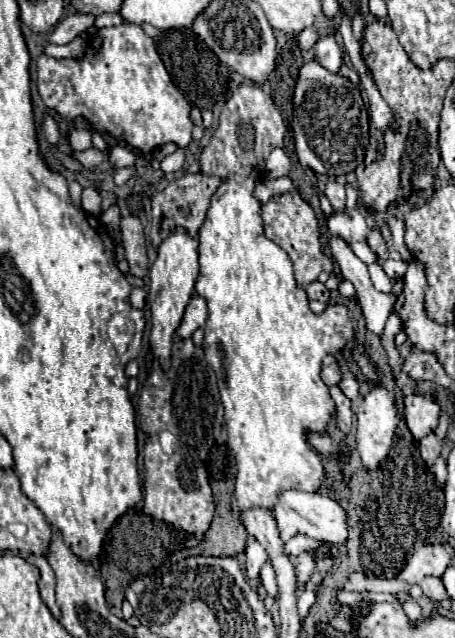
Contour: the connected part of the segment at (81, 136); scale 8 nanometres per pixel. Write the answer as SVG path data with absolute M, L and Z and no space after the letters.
M74 129L68 140L71 147L76 151L84 151L92 147L91 132L89 130Z

